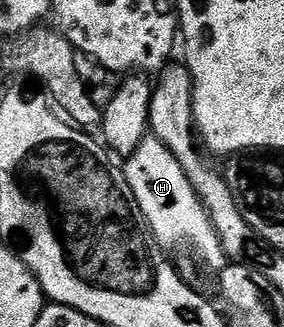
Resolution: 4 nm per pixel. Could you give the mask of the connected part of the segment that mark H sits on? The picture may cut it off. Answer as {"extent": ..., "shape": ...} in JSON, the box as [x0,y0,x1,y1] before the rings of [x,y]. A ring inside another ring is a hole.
{"extent":[123,137,226,273],"shape":[[[146,137],[142,145],[127,156],[125,163],[128,164],[123,164],[124,176],[157,243],[168,253],[172,253],[175,247],[189,247],[212,273],[219,273],[226,266],[220,238],[208,220],[208,210],[200,203],[190,181],[186,181],[182,165],[174,161],[174,153],[170,153],[162,141]]]}

